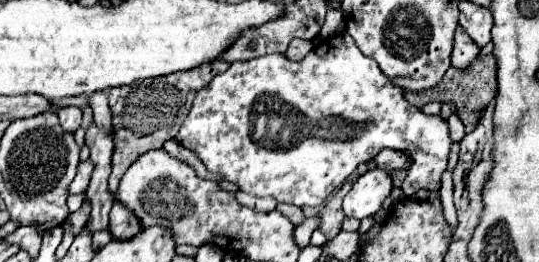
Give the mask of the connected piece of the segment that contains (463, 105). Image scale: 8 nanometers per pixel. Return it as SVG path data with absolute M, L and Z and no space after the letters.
M494 53L490 55L484 55L484 57L478 57L472 67L468 71L458 71L454 67L450 67L444 75L444 79L426 89L426 91L418 91L418 93L410 93L406 91L404 97L414 105L414 107L422 107L430 101L440 101L440 103L454 103L456 105L456 115L462 119L464 127L466 127L466 133L474 131L476 123L478 123L478 117L480 117L480 111L494 99L498 91L498 81L496 81L496 59L494 59Z

